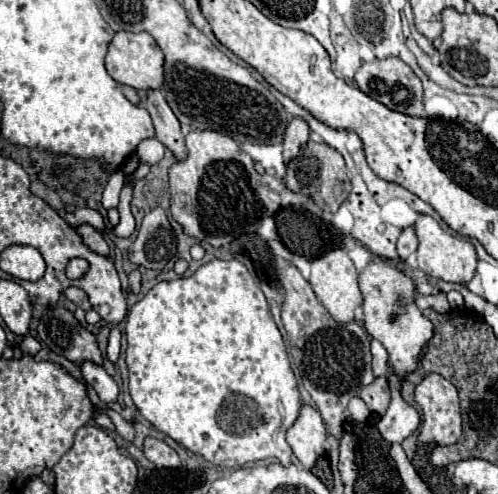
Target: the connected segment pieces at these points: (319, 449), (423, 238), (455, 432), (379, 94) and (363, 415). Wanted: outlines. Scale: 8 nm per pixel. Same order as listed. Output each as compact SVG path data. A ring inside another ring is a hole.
M302 404L296 422L286 432L286 440L296 458L304 464L306 470L310 470L314 462L324 454L326 428L320 412L308 404Z
M420 214L420 218L418 218L418 220L416 220L416 224L414 224L414 232L416 232L416 238L418 238L418 250L416 250L416 256L418 256L418 268L420 268L420 270L422 270L422 272L426 272L426 274L428 274L428 276L434 276L434 278L440 278L440 280L446 280L446 282L460 282L460 284L468 284L468 282L470 282L470 280L472 280L472 276L474 276L474 272L476 272L476 264L478 264L478 256L476 256L476 250L474 250L474 244L472 244L471 239L465 236L460 236L460 234L457 233L457 236L454 236L450 233L448 233L448 231L446 232L446 226L448 228L450 228L447 224L445 225L445 228L443 227L443 225L438 224L438 222L436 222L436 220L434 220L434 218L432 218L432 216L428 216L428 214Z
M428 374L414 392L414 400L422 408L422 426L418 440L424 444L456 444L462 434L462 420L460 420L460 398L458 390L450 380L440 374Z
M390 56L384 60L374 60L374 62L364 62L358 72L354 74L354 80L362 92L368 96L374 96L374 100L386 104L388 108L394 108L398 112L406 112L408 116L426 116L424 104L422 104L422 84L420 78L412 72L408 64L402 60Z
M352 398L352 400L348 402L348 412L350 412L350 416L352 416L356 422L364 422L364 420L370 416L368 406L366 406L360 398Z

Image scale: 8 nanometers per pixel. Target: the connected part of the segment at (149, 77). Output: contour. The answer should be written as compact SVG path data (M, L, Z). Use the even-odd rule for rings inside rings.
M118 32L114 36L114 40L110 42L110 48L106 54L106 70L120 84L128 84L136 90L162 88L162 84L164 84L162 66L164 66L164 54L162 54L160 46L156 44L156 40L146 32L140 32L140 34Z

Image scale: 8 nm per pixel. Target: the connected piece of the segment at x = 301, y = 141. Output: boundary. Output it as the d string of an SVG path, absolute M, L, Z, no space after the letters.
M294 118L284 134L284 164L288 164L292 158L296 158L308 140L310 140L308 124L300 118Z

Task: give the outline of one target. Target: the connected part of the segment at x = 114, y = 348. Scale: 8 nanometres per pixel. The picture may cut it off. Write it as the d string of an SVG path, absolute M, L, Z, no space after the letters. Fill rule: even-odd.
M112 328L110 338L108 338L108 352L106 352L106 356L108 356L110 362L116 362L118 360L118 354L120 354L120 338L122 338L120 330L118 328Z

